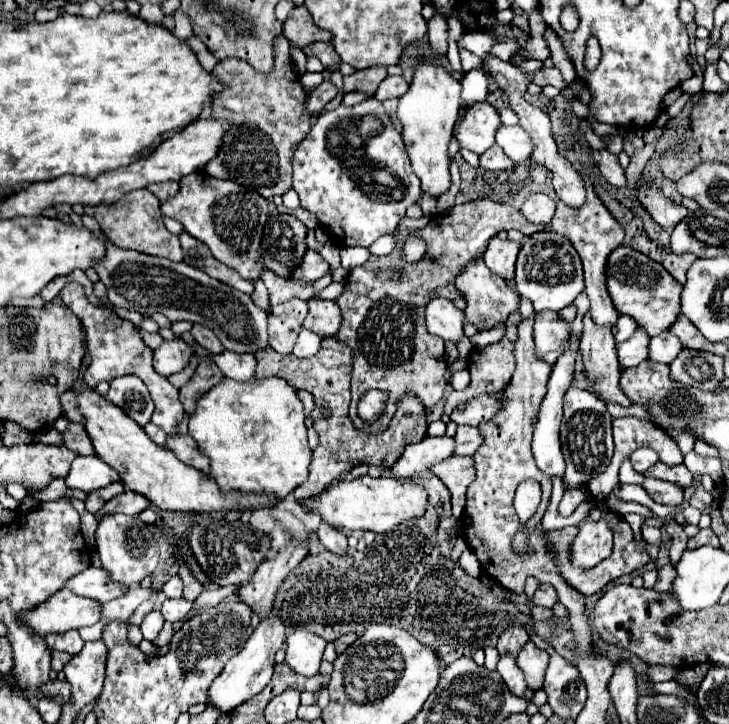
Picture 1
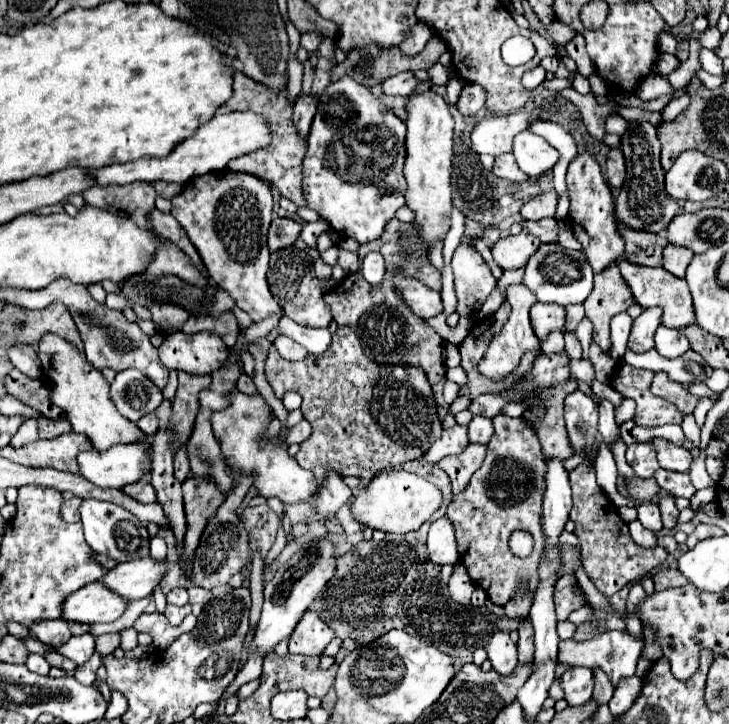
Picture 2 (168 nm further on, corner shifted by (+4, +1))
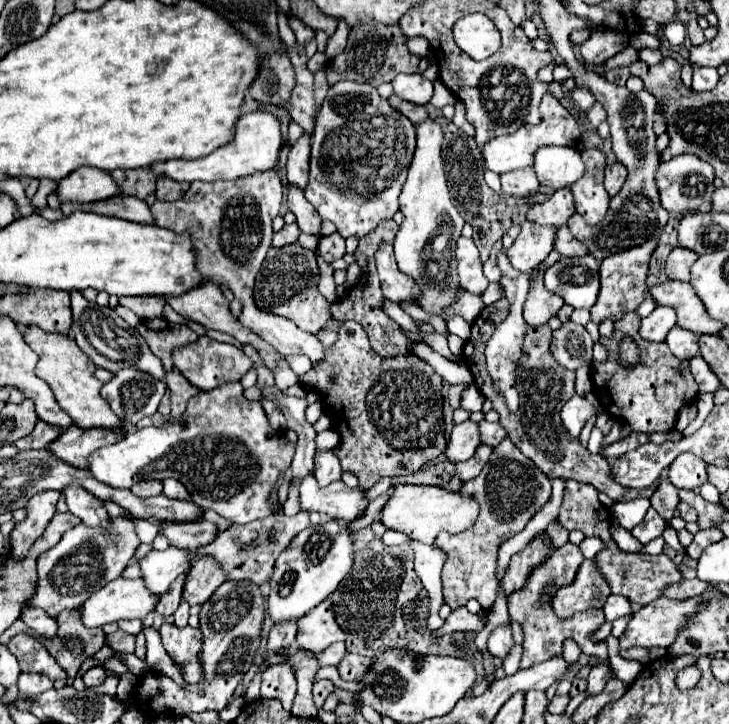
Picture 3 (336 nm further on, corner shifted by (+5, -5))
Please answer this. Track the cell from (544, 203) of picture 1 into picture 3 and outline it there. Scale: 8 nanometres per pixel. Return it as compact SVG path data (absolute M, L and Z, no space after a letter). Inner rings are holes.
M558 189L548 201L532 205L526 213L526 219L538 225L558 227L558 225L566 225L572 213L574 213L572 193L568 193L566 189Z

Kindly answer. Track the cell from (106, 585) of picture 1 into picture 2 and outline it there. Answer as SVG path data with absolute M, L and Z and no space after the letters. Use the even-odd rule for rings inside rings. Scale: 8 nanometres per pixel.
M149 555L137 561L119 563L113 571L109 571L101 579L101 583L117 591L121 597L143 599L155 591L155 587L161 583L165 573L167 573L167 563L157 561Z

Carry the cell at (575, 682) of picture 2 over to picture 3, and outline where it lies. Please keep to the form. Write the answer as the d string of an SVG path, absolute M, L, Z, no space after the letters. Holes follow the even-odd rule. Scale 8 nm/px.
M596 665L596 667L592 667L592 671L590 671L588 679L586 679L586 691L584 693L588 697L598 695L604 689L604 685L606 685L606 681L610 677L612 677L612 671L610 671L608 665Z

